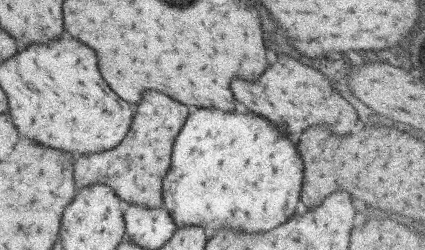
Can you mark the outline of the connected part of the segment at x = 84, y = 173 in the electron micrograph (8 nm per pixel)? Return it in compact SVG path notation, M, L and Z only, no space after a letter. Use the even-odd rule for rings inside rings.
M149 90L137 108L133 126L115 150L85 154L75 164L77 188L90 184L110 186L125 204L138 204L143 208L162 208L162 182L171 166L173 142L189 116L187 106L177 104L165 94Z

